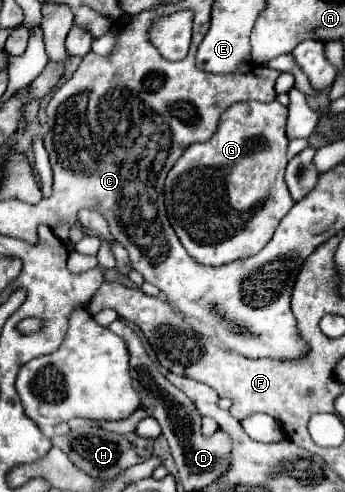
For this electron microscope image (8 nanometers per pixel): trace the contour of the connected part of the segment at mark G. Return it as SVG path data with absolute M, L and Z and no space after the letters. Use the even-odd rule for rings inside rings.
M237 102L221 114L219 128L207 142L195 142L169 170L165 208L169 222L191 258L205 266L257 254L273 236L281 218L293 208L285 186L287 106L273 102Z

